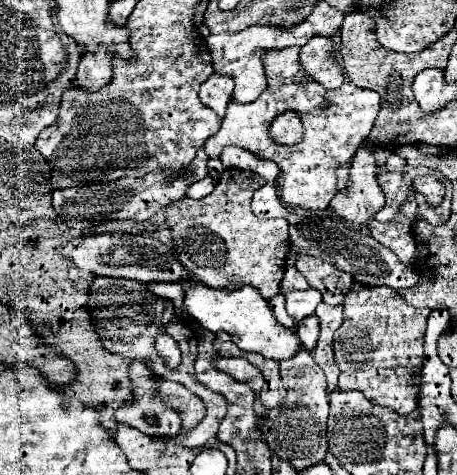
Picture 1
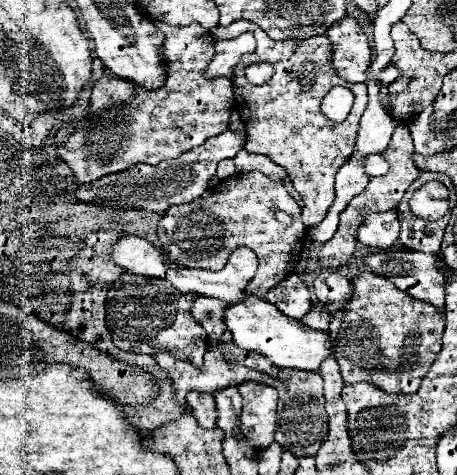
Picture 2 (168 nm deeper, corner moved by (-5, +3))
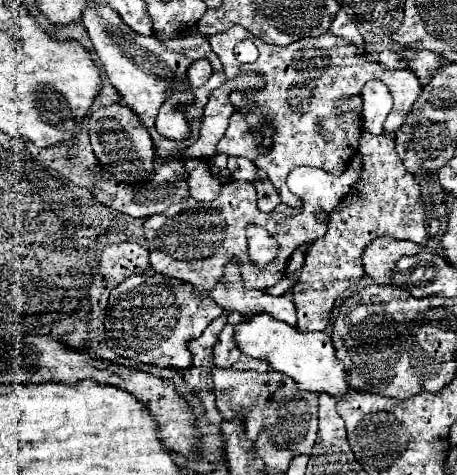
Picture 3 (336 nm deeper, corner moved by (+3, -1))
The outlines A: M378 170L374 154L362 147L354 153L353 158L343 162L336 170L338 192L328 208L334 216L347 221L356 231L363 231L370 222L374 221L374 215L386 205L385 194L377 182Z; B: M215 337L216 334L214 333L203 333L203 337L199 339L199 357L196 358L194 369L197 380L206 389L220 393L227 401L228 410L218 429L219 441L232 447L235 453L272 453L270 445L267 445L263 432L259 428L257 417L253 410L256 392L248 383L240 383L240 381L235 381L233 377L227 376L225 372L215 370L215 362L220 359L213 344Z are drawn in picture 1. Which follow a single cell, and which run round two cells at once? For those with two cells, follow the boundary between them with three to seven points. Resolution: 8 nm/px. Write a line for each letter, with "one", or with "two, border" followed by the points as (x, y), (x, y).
A: two, border (352, 158), (349, 167), (348, 187), (344, 192), (338, 192)
B: one

